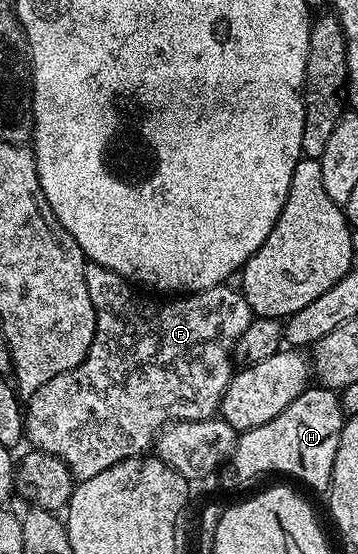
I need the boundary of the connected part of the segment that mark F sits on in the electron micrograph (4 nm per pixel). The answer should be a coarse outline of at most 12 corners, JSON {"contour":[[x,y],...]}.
{"contour":[[85,264],[83,363],[27,398],[77,482],[213,420],[254,316]]}

